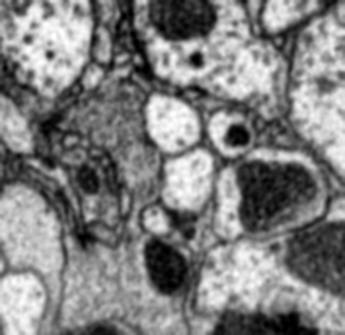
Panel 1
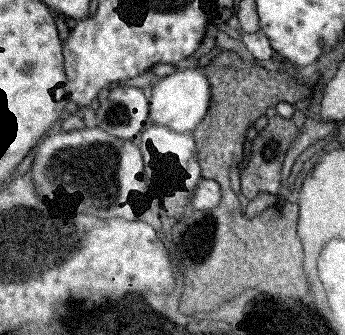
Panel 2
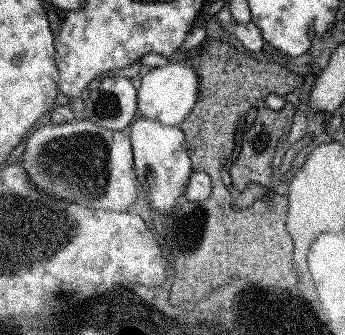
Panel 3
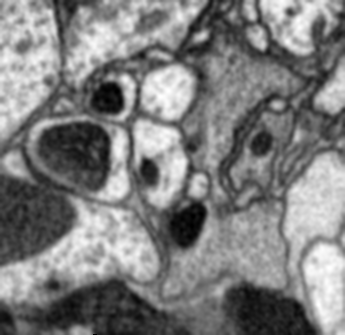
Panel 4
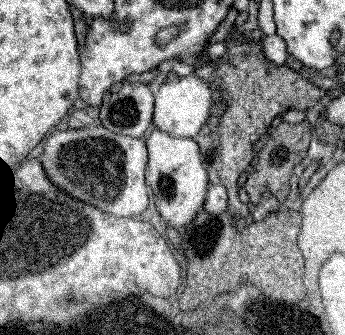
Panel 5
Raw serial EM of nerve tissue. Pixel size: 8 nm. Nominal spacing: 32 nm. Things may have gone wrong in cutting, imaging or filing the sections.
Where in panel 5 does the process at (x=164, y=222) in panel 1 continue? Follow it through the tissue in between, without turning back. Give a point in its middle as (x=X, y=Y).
(x=218, y=203)

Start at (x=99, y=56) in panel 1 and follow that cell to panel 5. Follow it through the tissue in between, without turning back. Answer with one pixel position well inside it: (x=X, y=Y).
(x=267, y=6)

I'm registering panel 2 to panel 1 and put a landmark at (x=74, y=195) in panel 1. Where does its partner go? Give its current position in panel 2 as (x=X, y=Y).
(x=284, y=164)

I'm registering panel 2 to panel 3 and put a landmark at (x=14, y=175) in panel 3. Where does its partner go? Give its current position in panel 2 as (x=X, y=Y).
(x=24, y=184)

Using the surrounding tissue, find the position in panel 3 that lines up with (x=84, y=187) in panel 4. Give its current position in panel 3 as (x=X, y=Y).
(x=87, y=196)

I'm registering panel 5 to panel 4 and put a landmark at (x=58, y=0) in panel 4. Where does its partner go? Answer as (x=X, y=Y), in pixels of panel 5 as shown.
(x=74, y=13)

